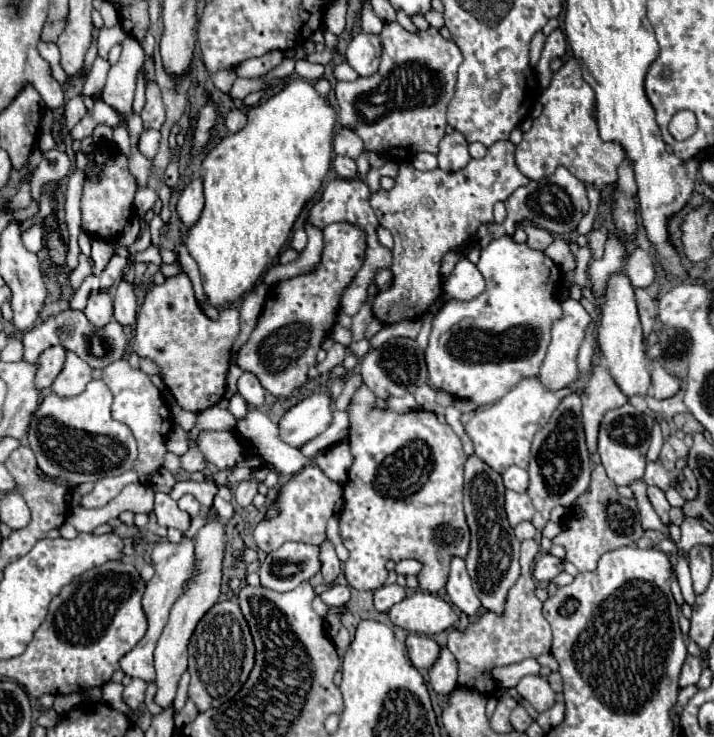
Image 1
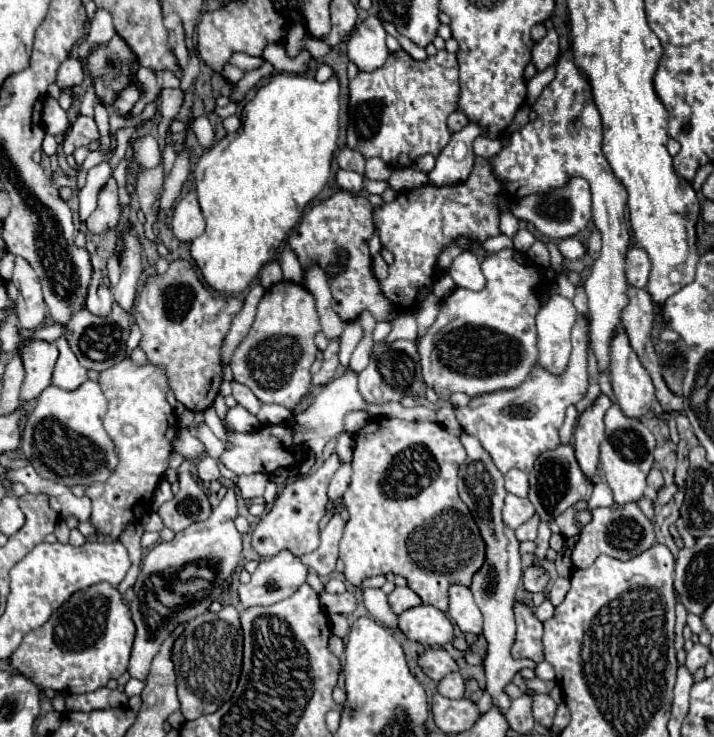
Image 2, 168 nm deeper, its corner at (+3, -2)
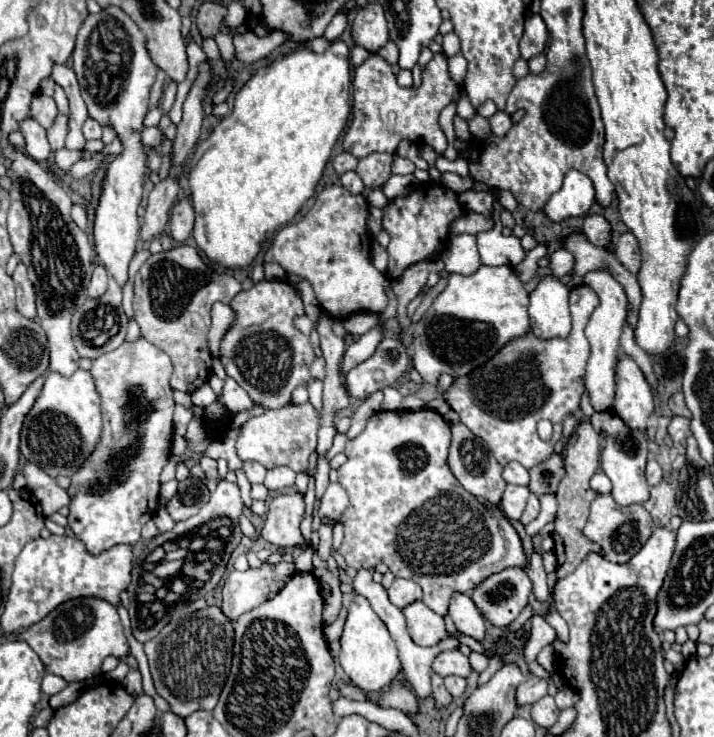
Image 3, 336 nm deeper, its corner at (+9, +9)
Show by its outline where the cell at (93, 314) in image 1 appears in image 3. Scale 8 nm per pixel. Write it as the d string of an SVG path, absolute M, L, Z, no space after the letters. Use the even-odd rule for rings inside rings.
M97 266L95 268L95 272L93 272L93 276L91 276L91 282L89 282L89 286L87 286L87 294L89 294L89 298L99 298L103 292L105 292L105 288L107 288L107 272L105 272L105 268L103 266Z

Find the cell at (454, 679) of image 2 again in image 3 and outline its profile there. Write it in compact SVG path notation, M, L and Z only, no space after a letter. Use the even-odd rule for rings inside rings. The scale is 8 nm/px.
M447 676L445 678L445 686L451 692L453 698L459 698L465 692L465 678L461 676Z

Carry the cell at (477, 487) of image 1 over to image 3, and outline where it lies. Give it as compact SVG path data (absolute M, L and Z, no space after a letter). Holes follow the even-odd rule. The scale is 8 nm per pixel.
M453 424L453 438L451 438L451 446L449 446L447 464L449 464L451 472L453 472L453 476L463 484L463 488L467 492L471 492L479 502L493 504L493 506L499 504L501 494L505 490L505 480L501 478L503 466L489 452L487 444L463 424Z

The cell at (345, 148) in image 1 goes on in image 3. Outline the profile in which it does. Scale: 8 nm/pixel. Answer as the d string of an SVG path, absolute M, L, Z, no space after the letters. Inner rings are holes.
M341 152L341 154L337 154L337 156L333 158L333 168L335 168L335 172L341 176L341 174L357 168L357 158L353 158L353 156L347 154L347 152Z

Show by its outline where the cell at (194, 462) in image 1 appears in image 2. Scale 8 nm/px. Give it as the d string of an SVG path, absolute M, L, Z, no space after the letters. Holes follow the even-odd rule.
M203 457L199 463L197 463L197 473L199 473L199 479L209 483L209 481L215 481L221 477L219 473L219 467L217 467L217 461L213 457Z

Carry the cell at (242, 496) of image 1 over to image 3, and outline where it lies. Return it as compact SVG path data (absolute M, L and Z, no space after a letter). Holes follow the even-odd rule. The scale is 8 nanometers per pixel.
M249 460L243 464L243 472L245 476L249 478L251 484L261 484L265 480L265 474L267 474L267 468L255 460Z

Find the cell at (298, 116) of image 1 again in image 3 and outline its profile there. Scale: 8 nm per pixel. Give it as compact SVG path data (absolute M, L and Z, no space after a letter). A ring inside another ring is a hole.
M335 40L323 54L315 54L307 48L295 50L259 68L251 80L245 82L235 96L233 112L215 126L211 136L197 146L191 158L189 188L195 208L193 238L209 260L227 268L249 266L261 250L263 236L289 224L301 206L315 194L315 186L333 154L333 146L349 120L349 88L351 60L343 40Z

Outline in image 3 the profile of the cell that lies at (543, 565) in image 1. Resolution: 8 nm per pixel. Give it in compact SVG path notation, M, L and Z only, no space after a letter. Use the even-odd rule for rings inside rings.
M507 568L485 578L477 588L473 588L469 598L489 624L505 628L527 606L529 594L529 576L521 568Z

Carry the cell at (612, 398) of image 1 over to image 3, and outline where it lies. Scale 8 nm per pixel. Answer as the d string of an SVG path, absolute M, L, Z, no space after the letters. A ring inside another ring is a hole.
M583 420L577 430L571 434L571 438L565 444L565 478L561 480L557 488L557 498L559 498L559 510L555 518L555 530L553 530L553 540L555 540L555 558L557 558L557 578L565 578L571 574L589 552L603 554L601 546L591 542L589 538L583 536L583 526L589 516L589 504L599 496L589 486L591 476L599 468L599 456L601 456L601 438L599 432L591 426L589 420Z

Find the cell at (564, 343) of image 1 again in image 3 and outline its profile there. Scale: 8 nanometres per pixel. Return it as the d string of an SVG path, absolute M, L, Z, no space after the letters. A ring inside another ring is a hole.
M541 276L537 288L529 294L529 318L531 330L537 338L565 338L571 332L571 316L569 316L569 288L555 276Z

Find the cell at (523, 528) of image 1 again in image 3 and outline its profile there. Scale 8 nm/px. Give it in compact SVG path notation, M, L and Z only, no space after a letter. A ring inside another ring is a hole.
M531 494L529 500L527 500L527 508L521 516L521 524L529 524L531 520L537 518L537 514L539 514L539 498L535 494Z

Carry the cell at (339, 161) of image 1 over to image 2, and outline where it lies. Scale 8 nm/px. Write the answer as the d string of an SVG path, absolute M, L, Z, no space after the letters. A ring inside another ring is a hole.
M339 169L337 171L337 183L341 185L341 189L351 191L351 193L361 193L363 191L363 177L355 171Z

